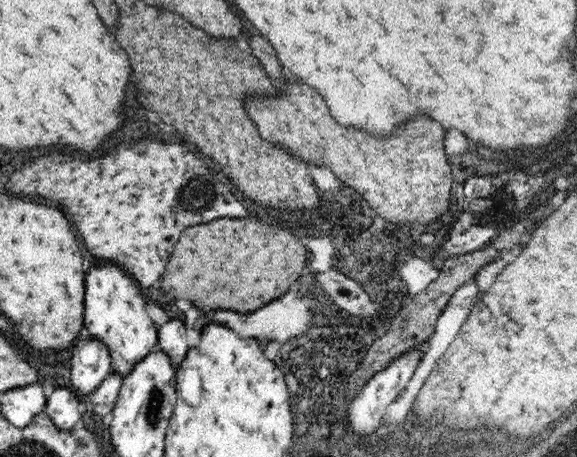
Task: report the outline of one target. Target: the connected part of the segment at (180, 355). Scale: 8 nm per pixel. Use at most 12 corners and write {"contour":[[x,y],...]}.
{"contour":[[169,320],[158,327],[158,346],[178,368],[190,349],[185,324]]}

